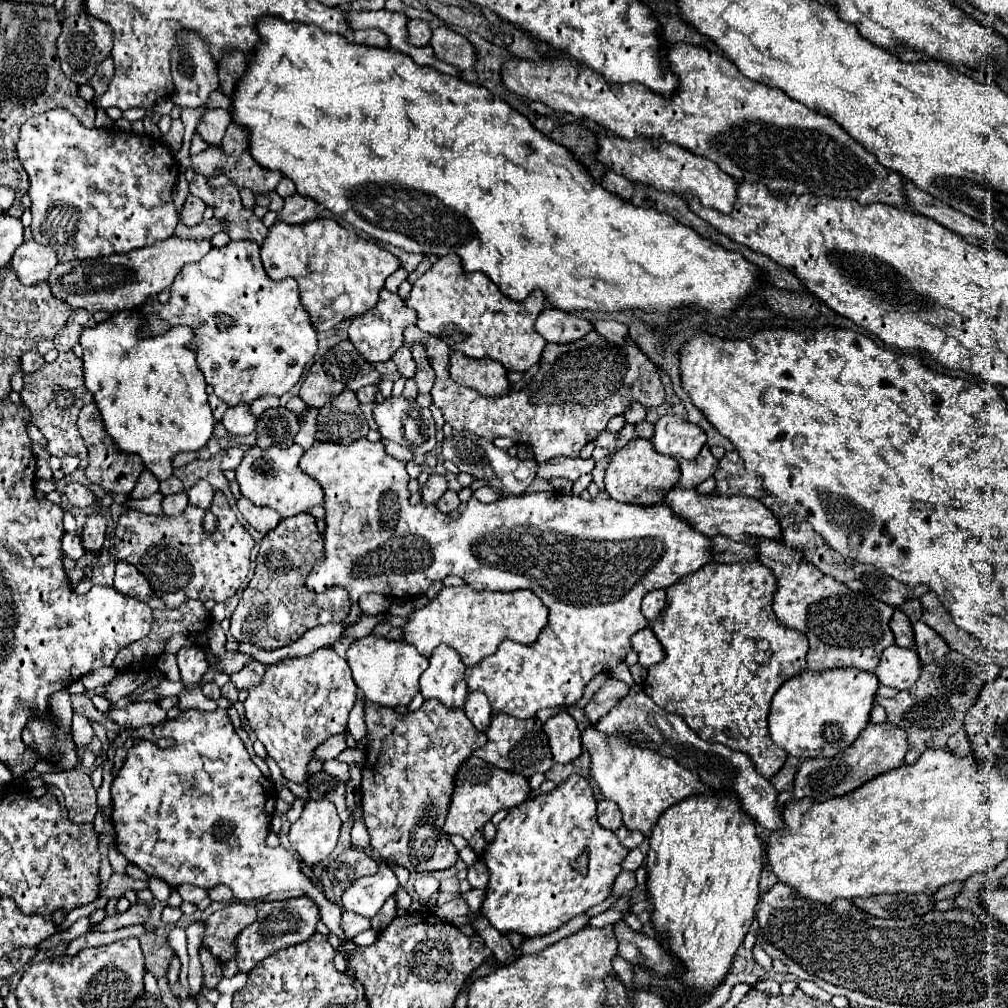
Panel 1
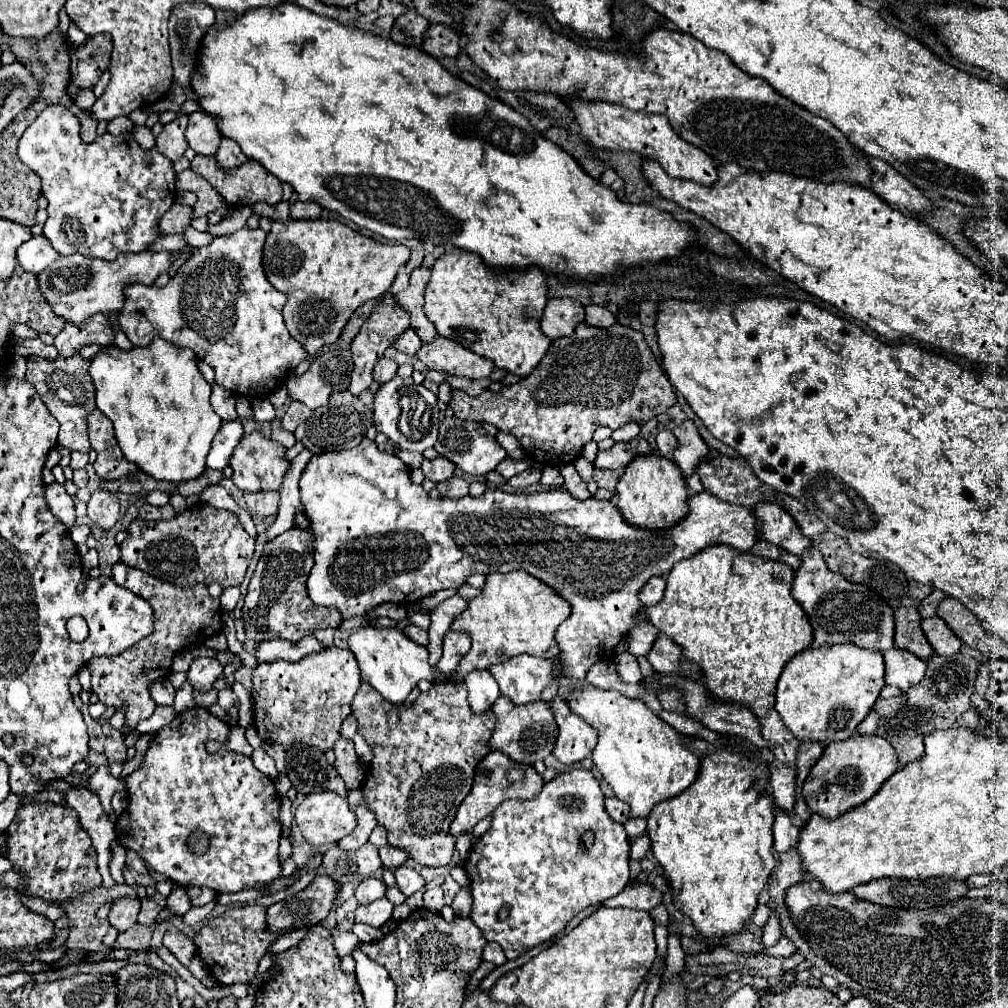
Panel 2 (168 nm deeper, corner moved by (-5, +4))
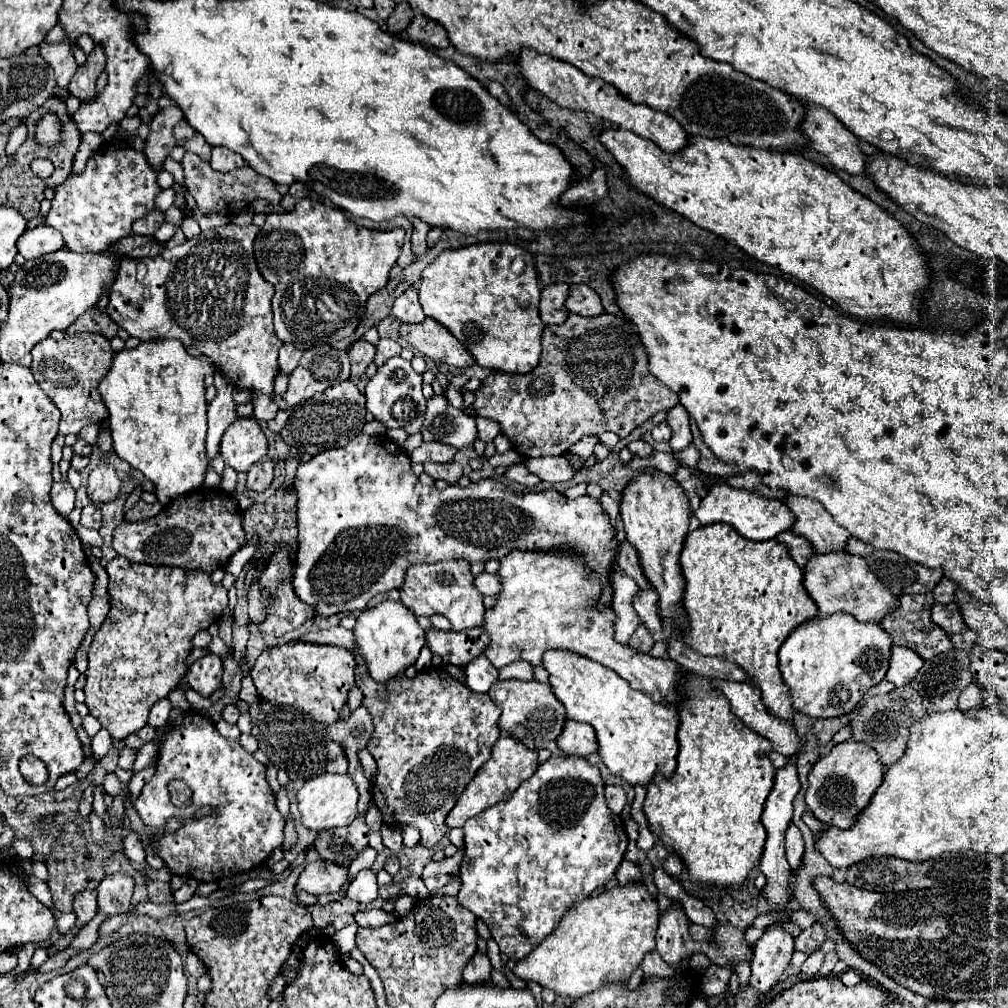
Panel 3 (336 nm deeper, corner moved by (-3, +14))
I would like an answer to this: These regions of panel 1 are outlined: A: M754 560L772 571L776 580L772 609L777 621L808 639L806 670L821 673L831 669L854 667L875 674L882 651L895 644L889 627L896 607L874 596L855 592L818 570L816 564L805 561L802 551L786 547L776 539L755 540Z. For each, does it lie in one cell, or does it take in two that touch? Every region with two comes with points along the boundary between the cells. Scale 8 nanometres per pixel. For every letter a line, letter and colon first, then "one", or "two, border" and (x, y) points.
A: one

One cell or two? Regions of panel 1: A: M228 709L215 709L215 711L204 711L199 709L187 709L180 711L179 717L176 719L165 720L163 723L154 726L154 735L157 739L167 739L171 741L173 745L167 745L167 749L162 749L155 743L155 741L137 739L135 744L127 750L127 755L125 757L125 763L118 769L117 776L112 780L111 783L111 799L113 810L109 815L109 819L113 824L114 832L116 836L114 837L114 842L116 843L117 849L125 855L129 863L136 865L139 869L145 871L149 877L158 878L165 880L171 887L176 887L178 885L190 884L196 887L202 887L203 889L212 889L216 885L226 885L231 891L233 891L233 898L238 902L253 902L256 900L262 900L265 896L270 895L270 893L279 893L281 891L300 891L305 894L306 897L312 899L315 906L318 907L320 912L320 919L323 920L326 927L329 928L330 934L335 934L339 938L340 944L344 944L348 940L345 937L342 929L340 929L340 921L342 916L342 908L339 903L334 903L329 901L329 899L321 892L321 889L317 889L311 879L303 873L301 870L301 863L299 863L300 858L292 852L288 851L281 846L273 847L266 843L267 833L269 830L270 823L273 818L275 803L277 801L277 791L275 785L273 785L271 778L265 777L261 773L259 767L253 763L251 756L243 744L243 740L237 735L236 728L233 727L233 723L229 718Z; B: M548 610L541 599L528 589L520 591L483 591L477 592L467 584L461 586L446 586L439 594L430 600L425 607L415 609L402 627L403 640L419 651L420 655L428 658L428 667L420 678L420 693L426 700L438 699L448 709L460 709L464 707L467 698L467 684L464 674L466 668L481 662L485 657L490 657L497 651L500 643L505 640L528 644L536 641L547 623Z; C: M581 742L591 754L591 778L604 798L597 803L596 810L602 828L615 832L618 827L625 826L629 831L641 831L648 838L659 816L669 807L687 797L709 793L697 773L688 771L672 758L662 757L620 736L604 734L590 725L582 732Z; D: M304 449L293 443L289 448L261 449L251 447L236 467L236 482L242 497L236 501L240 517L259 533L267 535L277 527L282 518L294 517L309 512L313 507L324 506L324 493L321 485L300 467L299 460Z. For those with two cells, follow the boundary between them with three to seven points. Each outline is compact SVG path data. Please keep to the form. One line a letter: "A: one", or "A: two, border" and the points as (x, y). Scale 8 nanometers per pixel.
A: one
B: two, border (427, 657), (439, 644), (444, 643), (456, 652), (465, 668)
C: two, border (604, 800), (612, 800), (617, 805), (623, 825)
D: two, border (242, 496), (245, 496), (254, 504), (272, 508), (281, 518)

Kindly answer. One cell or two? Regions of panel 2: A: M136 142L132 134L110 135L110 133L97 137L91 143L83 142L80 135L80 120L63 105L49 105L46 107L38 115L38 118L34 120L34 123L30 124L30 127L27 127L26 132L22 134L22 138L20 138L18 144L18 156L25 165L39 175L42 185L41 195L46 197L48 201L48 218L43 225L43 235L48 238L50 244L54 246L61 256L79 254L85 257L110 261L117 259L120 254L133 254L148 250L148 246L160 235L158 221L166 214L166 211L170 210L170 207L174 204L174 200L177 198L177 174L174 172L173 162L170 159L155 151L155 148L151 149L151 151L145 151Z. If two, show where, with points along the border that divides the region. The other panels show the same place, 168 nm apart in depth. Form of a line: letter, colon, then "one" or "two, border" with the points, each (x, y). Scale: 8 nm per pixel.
A: one

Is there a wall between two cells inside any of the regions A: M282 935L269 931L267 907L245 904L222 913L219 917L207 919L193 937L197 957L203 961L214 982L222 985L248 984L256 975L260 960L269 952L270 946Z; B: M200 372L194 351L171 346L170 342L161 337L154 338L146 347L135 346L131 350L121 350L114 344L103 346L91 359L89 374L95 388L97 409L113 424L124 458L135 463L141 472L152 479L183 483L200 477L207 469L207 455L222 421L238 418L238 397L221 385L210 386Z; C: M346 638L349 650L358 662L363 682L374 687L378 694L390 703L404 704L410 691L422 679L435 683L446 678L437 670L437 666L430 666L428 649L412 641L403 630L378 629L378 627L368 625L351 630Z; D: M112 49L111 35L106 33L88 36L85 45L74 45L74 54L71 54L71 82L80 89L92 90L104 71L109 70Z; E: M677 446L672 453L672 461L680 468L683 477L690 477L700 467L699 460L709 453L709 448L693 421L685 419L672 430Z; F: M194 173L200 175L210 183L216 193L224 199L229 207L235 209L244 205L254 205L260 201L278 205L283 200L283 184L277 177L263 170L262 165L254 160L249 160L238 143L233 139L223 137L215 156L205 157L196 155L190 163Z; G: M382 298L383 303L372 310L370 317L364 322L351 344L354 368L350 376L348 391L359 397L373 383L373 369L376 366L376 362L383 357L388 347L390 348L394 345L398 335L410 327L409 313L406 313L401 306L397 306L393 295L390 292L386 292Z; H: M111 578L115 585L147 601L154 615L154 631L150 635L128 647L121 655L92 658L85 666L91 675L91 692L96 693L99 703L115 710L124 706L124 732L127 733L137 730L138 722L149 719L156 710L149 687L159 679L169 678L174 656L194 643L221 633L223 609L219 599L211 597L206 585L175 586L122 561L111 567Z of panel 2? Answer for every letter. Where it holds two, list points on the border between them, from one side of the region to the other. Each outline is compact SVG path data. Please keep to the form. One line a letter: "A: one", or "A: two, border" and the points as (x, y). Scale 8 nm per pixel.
A: one
B: two, border (211, 386), (210, 404), (222, 420)
C: one
D: one
E: one
F: two, border (215, 156), (216, 162), (226, 169), (232, 169), (249, 160)
G: one
H: one

